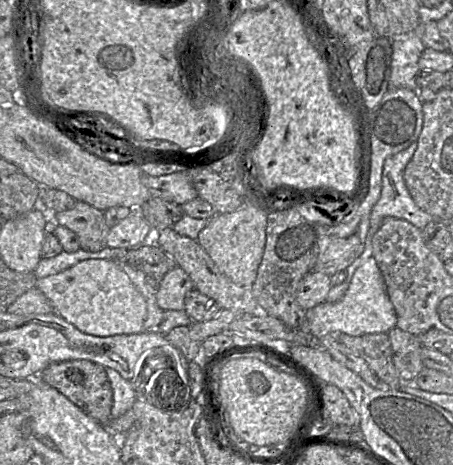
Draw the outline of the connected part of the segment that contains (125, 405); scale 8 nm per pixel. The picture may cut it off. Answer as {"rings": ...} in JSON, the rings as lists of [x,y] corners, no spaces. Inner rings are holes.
{"rings":[[[104,367],[113,390],[111,418],[118,418],[131,409],[138,399],[138,390],[144,390],[145,372],[137,380],[124,379],[116,370]]]}

